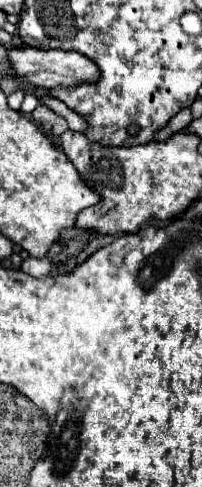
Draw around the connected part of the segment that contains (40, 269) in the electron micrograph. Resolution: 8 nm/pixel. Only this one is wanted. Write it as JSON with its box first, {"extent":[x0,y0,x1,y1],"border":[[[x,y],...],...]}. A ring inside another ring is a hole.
{"extent":[21,255,53,277],"border":[[[49,255],[43,261],[41,259],[25,259],[21,263],[21,271],[31,275],[31,277],[45,277],[45,275],[49,275],[53,271],[53,265],[51,265],[49,259],[51,259]]]}

